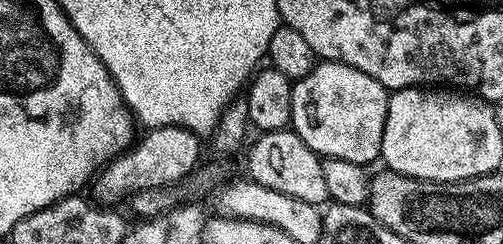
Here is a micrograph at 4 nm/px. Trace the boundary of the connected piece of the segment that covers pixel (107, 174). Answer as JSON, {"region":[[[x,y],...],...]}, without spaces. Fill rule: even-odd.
{"region":[[[172,125],[153,129],[144,134],[144,137],[140,141],[138,138],[130,149],[106,162],[102,171],[90,182],[89,197],[95,204],[119,207],[123,200],[124,204],[128,198],[143,189],[166,190],[167,186],[177,185],[196,172],[200,164],[198,163],[200,134],[189,131],[185,127]]]}

